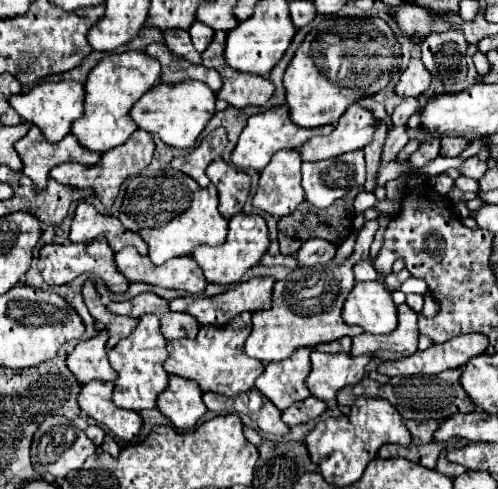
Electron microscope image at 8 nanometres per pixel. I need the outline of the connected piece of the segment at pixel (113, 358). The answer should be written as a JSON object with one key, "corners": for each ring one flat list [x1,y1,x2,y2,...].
{"corners":[[155,314,141,316,137,330,133,330,133,334,125,338,125,342,119,342,113,350,109,350,109,362,117,372,115,392,113,392,115,406,135,410,135,412,155,408,157,396,169,386,169,376,163,370,163,362,167,358,169,358,167,340,161,334,159,318]]}

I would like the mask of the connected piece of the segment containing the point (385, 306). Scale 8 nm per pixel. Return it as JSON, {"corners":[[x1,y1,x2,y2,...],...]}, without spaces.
{"corners":[[357,282,343,306,343,320,371,334,389,334,397,328,397,306,381,282]]}

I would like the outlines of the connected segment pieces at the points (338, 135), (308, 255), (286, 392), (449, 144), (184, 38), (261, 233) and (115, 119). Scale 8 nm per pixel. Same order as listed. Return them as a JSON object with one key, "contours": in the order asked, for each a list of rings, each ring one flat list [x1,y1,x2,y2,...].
{"contours":[[[353,104,345,114,339,118,335,130,329,136,315,136,305,146,301,146,299,154,303,162,317,162,327,158,337,158,345,152,361,150,373,140,373,134,377,130,377,120,373,118,373,112]],[[309,238,303,242,299,252,295,254,299,266,315,266,315,264,325,264,329,262,337,252,337,246,323,240,323,238]],[[297,348,281,362,269,362,265,372,257,378,255,388,263,392,277,408,285,410,301,398,309,398,305,378,311,372,311,348]],[[443,136,441,138,441,156,459,156,471,144,469,138,463,136]],[[165,30,163,36,165,36,165,44,169,46,169,50,173,50,173,54,183,56,193,64,201,64,201,54,195,50,187,30]],[[241,212,229,220,229,236,227,236,225,244,215,246,215,248,197,246,197,250,193,252,193,258,201,266,207,282,211,282,211,284,237,284,243,278,243,274,261,260,261,256,267,252,267,248,269,248,269,230,267,230,265,220,257,214,243,214]],[[127,50,121,54,105,56,89,72,85,82,85,114,73,122,71,134,81,142,81,146,93,152,107,152,119,146,137,130,137,124,129,118,129,110,147,90,159,82,159,76,161,64,143,50]]]}

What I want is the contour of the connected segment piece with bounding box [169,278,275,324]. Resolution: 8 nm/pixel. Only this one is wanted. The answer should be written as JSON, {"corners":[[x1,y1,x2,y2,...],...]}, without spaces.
{"corners":[[251,278,247,282,239,282,231,290,227,290,219,296,213,296,213,298,197,298,197,296,175,298,169,302,169,308,173,312,185,312,185,314,195,316,199,320,199,324,225,324,241,312,257,312,263,308,271,308,273,306,273,298,271,298,273,284,275,284,275,278]]}

